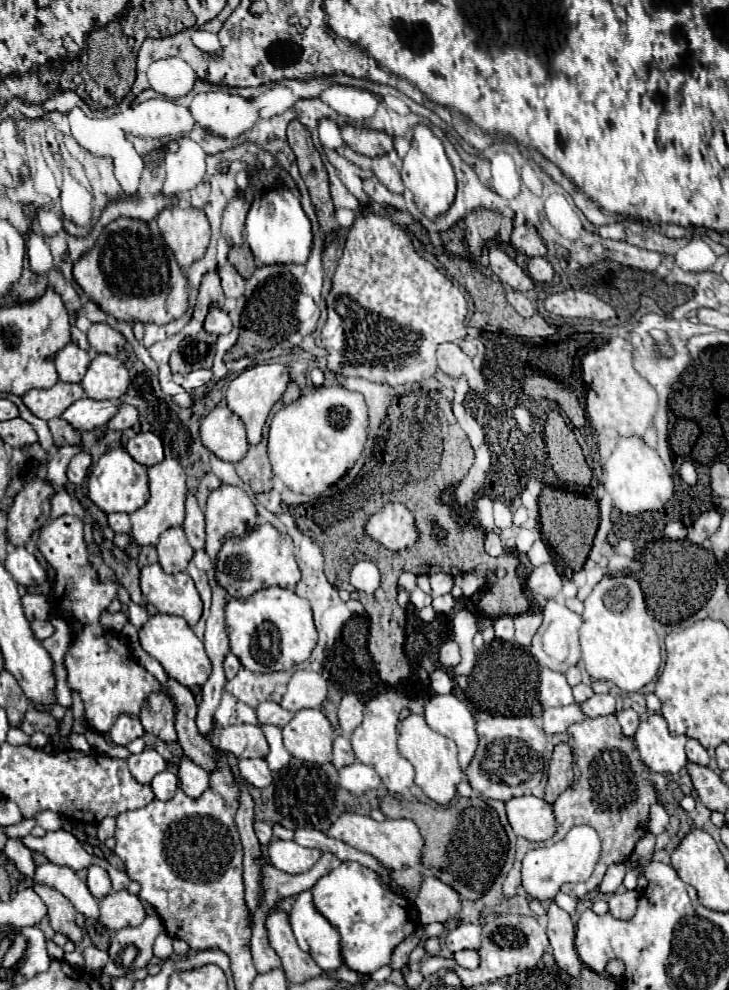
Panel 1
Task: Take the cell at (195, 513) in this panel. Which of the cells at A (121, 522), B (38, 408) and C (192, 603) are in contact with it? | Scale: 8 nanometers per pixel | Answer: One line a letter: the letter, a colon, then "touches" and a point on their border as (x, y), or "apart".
A: apart
B: apart
C: apart

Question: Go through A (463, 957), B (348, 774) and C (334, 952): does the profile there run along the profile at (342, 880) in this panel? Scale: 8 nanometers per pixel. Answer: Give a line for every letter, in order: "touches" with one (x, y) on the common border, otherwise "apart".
A: apart
B: apart
C: touches (328, 922)

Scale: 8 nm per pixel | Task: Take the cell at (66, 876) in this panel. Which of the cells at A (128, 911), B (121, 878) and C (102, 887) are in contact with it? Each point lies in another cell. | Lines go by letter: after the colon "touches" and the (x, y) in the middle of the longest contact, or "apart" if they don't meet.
A: touches (99, 910)
B: apart
C: touches (89, 890)

